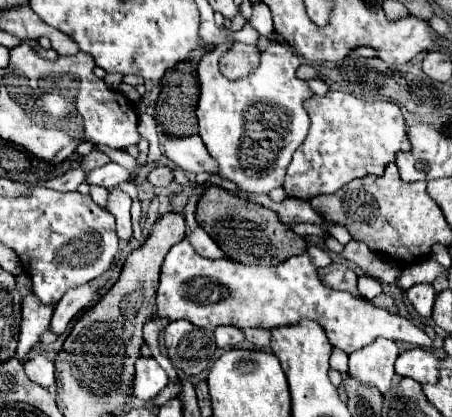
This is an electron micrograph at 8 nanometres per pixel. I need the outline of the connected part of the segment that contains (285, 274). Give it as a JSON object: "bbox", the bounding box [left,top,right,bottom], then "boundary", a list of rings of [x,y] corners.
{"bbox":[153,238,432,354],"boundary":[[[187,238],[175,244],[165,256],[153,318],[167,318],[169,322],[183,318],[207,330],[215,330],[217,326],[271,330],[307,318],[317,320],[325,328],[331,346],[347,354],[371,344],[379,336],[424,349],[432,347],[431,338],[411,320],[393,316],[363,298],[353,298],[347,292],[337,292],[321,284],[317,268],[307,254],[293,256],[269,268],[247,266],[233,260],[201,258]]]}

